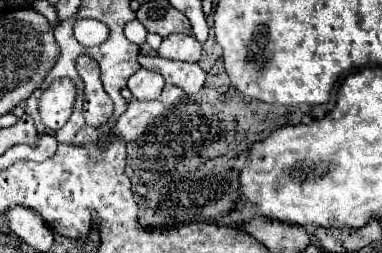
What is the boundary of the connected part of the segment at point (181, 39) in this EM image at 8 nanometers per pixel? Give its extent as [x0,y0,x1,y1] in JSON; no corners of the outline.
[158,31,202,63]

